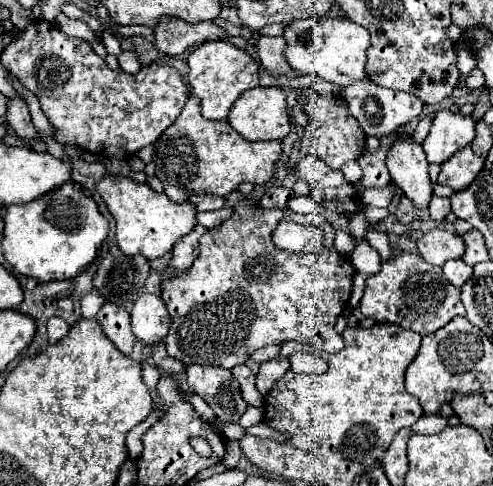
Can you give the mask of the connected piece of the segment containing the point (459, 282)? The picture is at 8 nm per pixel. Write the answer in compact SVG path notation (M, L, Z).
M452 259L452 261L444 263L442 271L454 287L462 287L472 277L472 267L468 267L462 259Z

